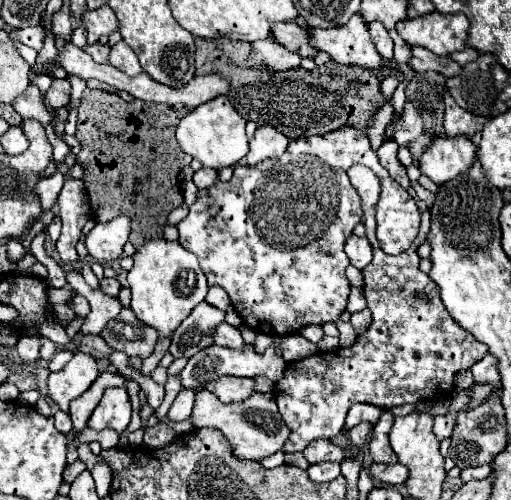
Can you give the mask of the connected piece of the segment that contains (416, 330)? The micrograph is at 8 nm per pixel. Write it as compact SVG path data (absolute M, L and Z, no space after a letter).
M386 140L376 154L390 176L406 188L415 200L422 214L418 236L412 246L398 256L388 256L382 252L376 240L375 218L380 180L370 168L360 164L352 166L348 170L348 178L362 198L362 223L374 252L374 260L362 270L362 291L368 308L372 310L372 324L350 348L318 352L286 366L284 376L274 384L280 414L290 428L290 438L284 444L284 452L302 452L312 440L340 434L346 412L350 404L356 402L368 402L378 408L394 408L406 402L416 404L420 400L446 400L454 388L454 374L460 370L470 370L472 364L482 360L488 352L486 344L478 342L470 332L464 332L464 328L452 320L440 300L440 288L428 274L418 270L420 258L416 248L418 242L426 242L426 234L430 230L430 210L410 186L406 168L398 162L396 152L398 144L394 140Z

